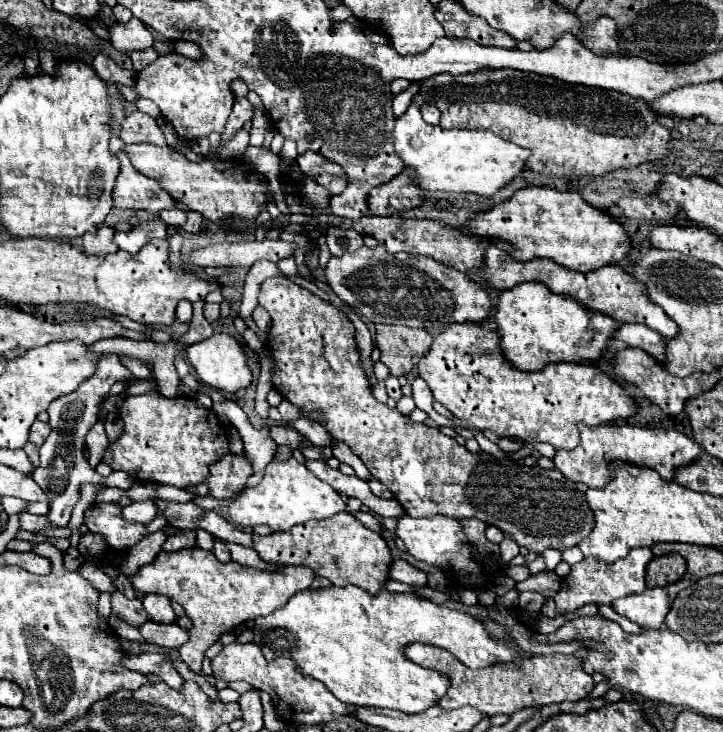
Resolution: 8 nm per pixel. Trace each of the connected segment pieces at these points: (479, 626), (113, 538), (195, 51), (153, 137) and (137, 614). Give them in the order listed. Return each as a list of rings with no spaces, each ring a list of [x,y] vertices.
[[[346,585],[346,587],[328,587],[328,589],[318,589],[318,591],[312,591],[312,589],[302,591],[302,593],[294,595],[294,597],[290,597],[290,601],[288,601],[284,607],[278,607],[274,613],[270,613],[270,615],[266,615],[266,617],[258,617],[254,631],[266,631],[266,635],[256,635],[256,643],[262,645],[262,651],[264,651],[264,657],[266,657],[266,659],[276,659],[276,657],[288,657],[288,659],[292,659],[304,675],[322,681],[342,703],[350,703],[350,705],[370,705],[370,707],[388,707],[388,709],[396,709],[396,711],[410,713],[410,715],[412,715],[412,713],[422,713],[422,711],[426,711],[426,709],[430,709],[430,707],[434,707],[434,705],[438,705],[438,701],[447,693],[450,681],[447,675],[438,673],[435,670],[425,669],[420,667],[420,665],[416,665],[416,663],[412,663],[412,661],[404,655],[404,647],[406,647],[406,645],[416,643],[416,641],[420,641],[420,643],[430,643],[430,645],[438,645],[438,647],[450,651],[450,653],[452,653],[458,661],[462,661],[466,667],[470,667],[470,669],[480,669],[480,667],[490,667],[490,665],[494,665],[494,663],[500,663],[498,657],[496,657],[496,653],[498,653],[498,641],[504,641],[496,639],[490,632],[488,635],[488,630],[484,623],[476,619],[474,615],[464,613],[464,611],[456,611],[456,609],[450,609],[444,607],[444,605],[436,605],[436,603],[432,603],[432,601],[428,601],[428,599],[418,597],[416,593],[388,593],[388,591],[382,591],[382,593],[378,593],[378,595],[370,595],[368,591],[364,591],[364,589],[360,589],[360,587],[352,587],[352,585]]]
[[[112,503],[92,505],[86,513],[86,525],[92,533],[104,535],[110,547],[118,547],[118,551],[128,551],[142,539],[142,533],[146,535],[146,531],[140,523],[126,523],[118,515],[118,511],[122,509]]]
[[[178,41],[176,45],[174,45],[174,51],[176,53],[180,53],[180,55],[184,55],[184,57],[200,57],[200,49],[198,49],[198,45],[194,45],[194,43],[190,43],[190,41]]]
[[[134,111],[132,115],[124,117],[120,139],[124,143],[152,143],[152,145],[166,147],[164,133],[156,125],[156,121],[140,111]]]
[[[116,591],[112,593],[112,609],[122,615],[122,619],[132,625],[132,627],[142,627],[148,621],[148,613],[142,607],[142,601],[136,599],[126,599],[124,593]]]

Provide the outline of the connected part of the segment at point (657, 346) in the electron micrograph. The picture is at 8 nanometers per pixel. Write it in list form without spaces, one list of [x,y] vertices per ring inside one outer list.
[[[622,323],[616,331],[616,339],[624,341],[628,347],[640,347],[646,353],[654,355],[660,363],[666,361],[666,337],[658,331],[650,329],[648,325],[626,325]]]

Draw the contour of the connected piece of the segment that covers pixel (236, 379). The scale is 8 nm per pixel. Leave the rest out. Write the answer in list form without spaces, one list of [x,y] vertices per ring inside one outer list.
[[[214,333],[212,337],[190,345],[186,353],[188,353],[188,361],[194,365],[202,383],[206,383],[218,391],[236,393],[238,389],[246,389],[252,383],[252,371],[248,367],[246,349],[236,337],[232,337],[228,333]]]

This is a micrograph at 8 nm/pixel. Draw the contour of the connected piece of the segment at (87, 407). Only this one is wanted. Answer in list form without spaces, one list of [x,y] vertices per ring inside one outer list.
[[[112,353],[112,355],[104,355],[96,367],[96,373],[88,379],[88,383],[82,383],[82,387],[78,387],[78,391],[58,397],[50,403],[48,407],[48,415],[50,415],[50,427],[52,433],[48,435],[48,439],[42,443],[40,447],[40,467],[36,467],[36,471],[32,473],[34,481],[42,487],[42,491],[48,495],[50,499],[50,511],[48,511],[48,519],[50,519],[50,527],[62,527],[68,525],[70,515],[74,505],[80,499],[80,487],[84,483],[94,483],[94,485],[104,485],[104,487],[118,487],[118,489],[130,489],[134,479],[130,479],[130,475],[126,473],[110,473],[108,477],[98,475],[86,455],[84,455],[84,437],[86,433],[94,427],[94,423],[98,421],[98,411],[100,411],[100,403],[108,397],[110,387],[120,381],[120,379],[128,379],[134,381],[132,373],[120,363],[120,359]]]

